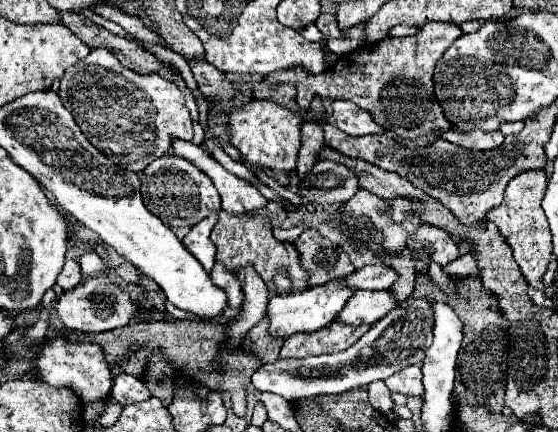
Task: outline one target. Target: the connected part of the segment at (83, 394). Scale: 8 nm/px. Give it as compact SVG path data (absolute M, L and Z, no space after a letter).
M52 337L42 347L40 357L36 359L36 371L38 371L38 377L44 383L48 383L48 385L58 385L58 387L70 387L70 389L74 389L74 393L84 403L108 397L110 387L112 387L110 369L108 369L108 363L104 361L102 347L100 345L92 345L92 343L78 345L76 341L66 341L66 339Z

